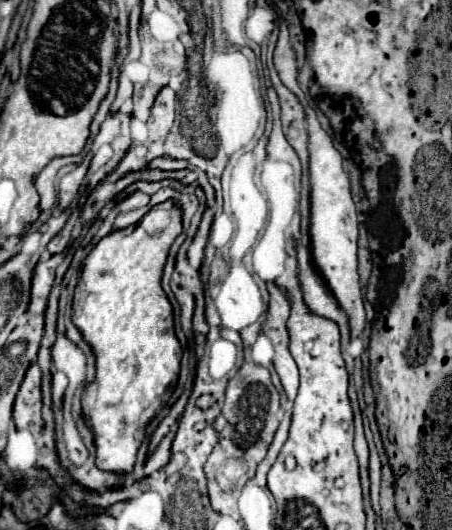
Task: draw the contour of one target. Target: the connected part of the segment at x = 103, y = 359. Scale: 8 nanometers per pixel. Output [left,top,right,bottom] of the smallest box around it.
[72,201,182,475]

